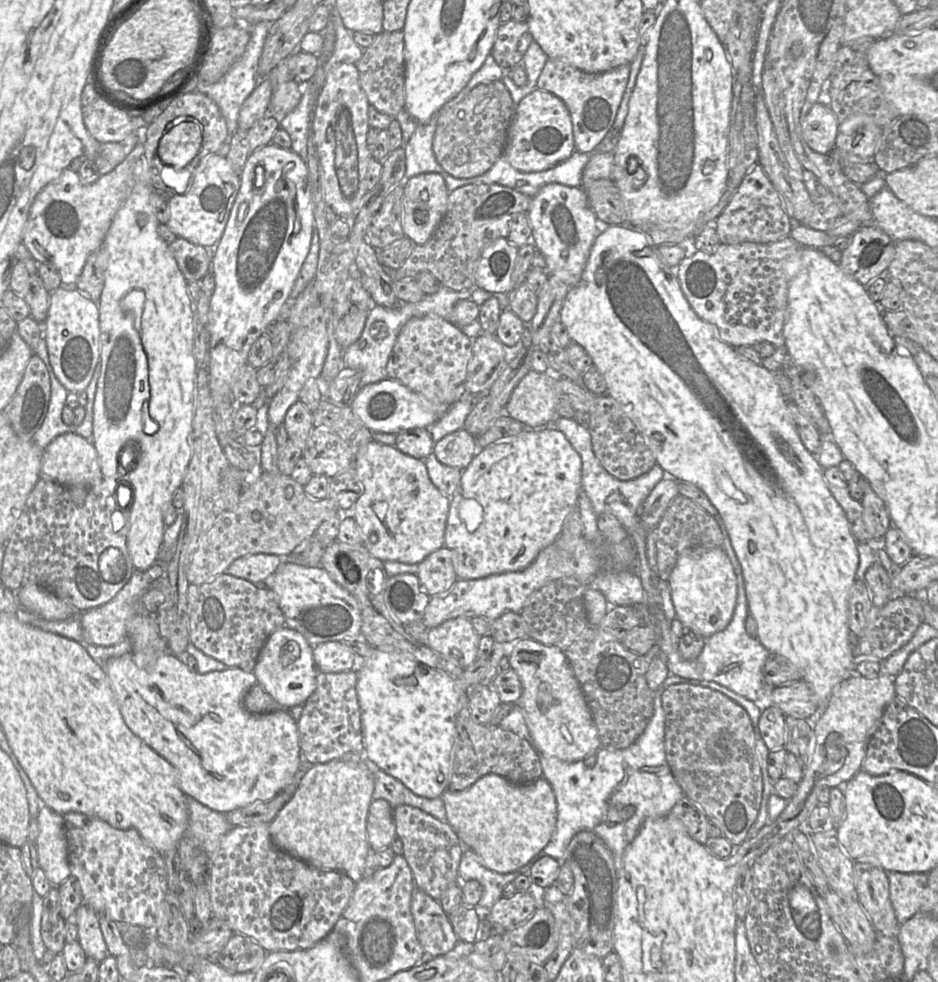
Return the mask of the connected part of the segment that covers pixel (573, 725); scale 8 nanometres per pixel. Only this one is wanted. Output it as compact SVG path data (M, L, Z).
M524 638L509 646L506 657L522 683L522 695L515 704L523 711L530 741L540 757L551 756L565 762L594 757L601 748L598 730L564 651Z

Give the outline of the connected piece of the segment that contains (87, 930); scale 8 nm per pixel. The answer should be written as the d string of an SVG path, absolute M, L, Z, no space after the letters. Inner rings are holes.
M81 904L73 917L78 927L78 942L88 958L101 962L108 949L100 928L98 913L86 904Z

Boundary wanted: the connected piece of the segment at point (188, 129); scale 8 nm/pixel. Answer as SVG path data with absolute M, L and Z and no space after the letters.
M182 122L164 134L158 143L157 153L164 165L184 168L197 156L202 141L201 124Z

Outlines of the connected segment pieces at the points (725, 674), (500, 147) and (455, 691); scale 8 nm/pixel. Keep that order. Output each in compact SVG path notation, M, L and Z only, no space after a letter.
M726 528L723 530L723 549L727 554L737 579L737 601L733 616L729 624L706 639L699 656L694 660L684 660L678 650L679 637L671 632L668 639L659 640L661 653L665 658L669 675L682 677L689 680L706 680L716 682L731 691L739 694L750 701L768 696L770 688L764 681L762 669L771 656L769 651L763 647L756 637L750 636L745 628L746 618L749 614L744 580L740 563L731 545Z
M501 79L475 86L462 101L449 110L440 109L433 139L433 152L439 165L455 178L472 178L488 171L503 155L507 132L514 115L515 104Z
M375 649L374 652L369 657L363 659L359 663L359 666L357 666L355 669L357 670L358 675L356 692L361 710L363 744L365 751L364 757L375 763L380 770L383 770L387 774L402 782L414 794L425 798L440 797L448 788L449 784L451 770L451 749L455 734L455 721L461 707L461 695L463 693L468 695L468 689L475 686L484 677L484 673L486 672L489 663L490 658L476 658L472 665L468 666L457 679L453 679L442 670L435 670L421 664L407 652L385 652Z

